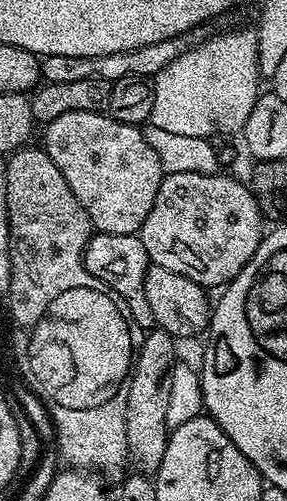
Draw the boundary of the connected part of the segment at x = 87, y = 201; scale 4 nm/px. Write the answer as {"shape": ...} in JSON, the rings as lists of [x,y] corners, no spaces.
{"shape":[[[70,111],[66,115],[58,115],[58,119],[47,122],[43,129],[44,142],[42,142],[42,148],[45,153],[50,155],[50,159],[54,159],[54,167],[58,167],[58,171],[62,171],[66,183],[70,183],[70,191],[74,191],[78,203],[82,203],[86,215],[92,220],[93,230],[101,233],[113,233],[114,235],[139,234],[142,223],[146,223],[146,215],[150,215],[150,207],[154,207],[154,195],[158,195],[158,187],[166,176],[159,155],[154,151],[154,147],[150,147],[150,143],[146,143],[144,129],[138,125],[127,125],[121,121],[116,121],[107,113],[91,113],[90,111]]]}

